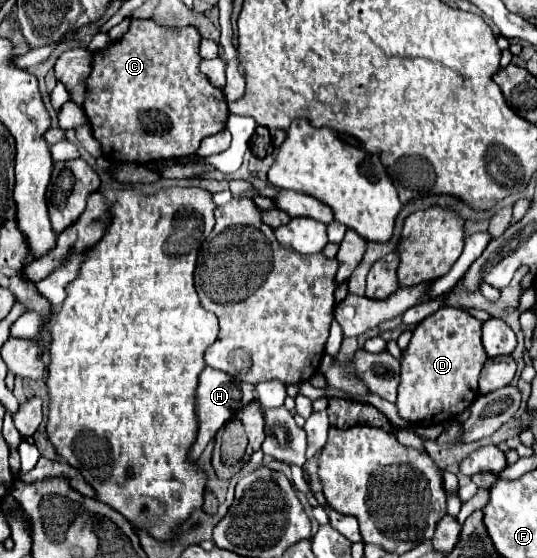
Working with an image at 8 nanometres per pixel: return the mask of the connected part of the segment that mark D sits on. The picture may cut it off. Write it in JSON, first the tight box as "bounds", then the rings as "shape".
{"bounds":[397,308,487,426],"shape":[[[439,308],[435,314],[427,316],[415,330],[409,348],[401,358],[401,386],[397,396],[397,408],[403,420],[415,422],[417,426],[437,426],[445,420],[455,418],[477,398],[477,378],[487,360],[481,344],[481,322],[457,308]]]}

